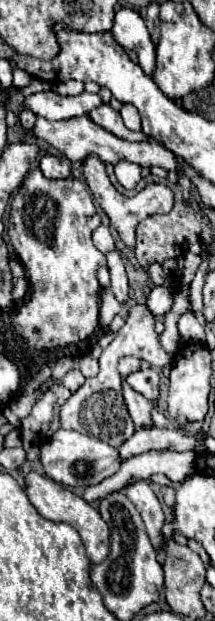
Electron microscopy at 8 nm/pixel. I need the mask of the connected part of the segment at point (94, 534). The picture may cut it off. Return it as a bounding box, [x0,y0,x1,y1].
[24,472,110,564]

